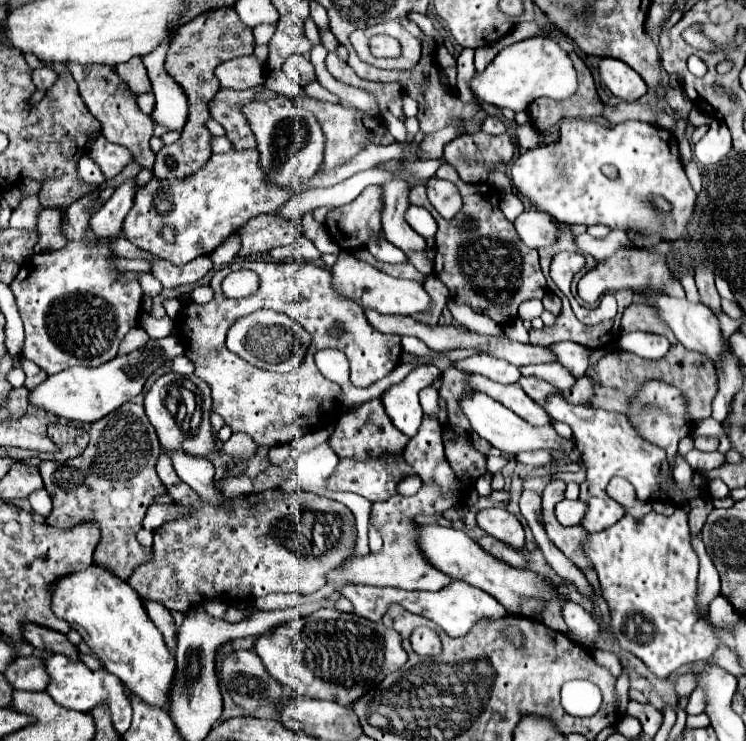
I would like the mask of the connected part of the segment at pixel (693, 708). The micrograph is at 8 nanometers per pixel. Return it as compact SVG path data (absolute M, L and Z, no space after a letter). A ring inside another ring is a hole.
M694 689L692 695L690 695L686 713L688 713L688 715L700 715L702 711L704 711L704 697L702 697L702 691L700 691L700 689Z

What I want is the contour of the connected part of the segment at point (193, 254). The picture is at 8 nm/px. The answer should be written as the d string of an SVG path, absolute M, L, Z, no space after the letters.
M232 149L224 155L214 153L190 181L150 179L140 187L124 219L122 235L136 247L182 267L224 245L228 235L236 233L250 217L276 213L292 195L288 187L284 189L266 179L258 149Z

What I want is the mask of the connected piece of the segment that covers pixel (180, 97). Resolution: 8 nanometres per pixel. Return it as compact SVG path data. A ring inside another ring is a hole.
M164 41L146 57L142 57L156 95L154 111L150 117L156 125L164 125L168 131L182 131L188 119L188 101L182 87L164 71L164 57L168 47L170 43Z

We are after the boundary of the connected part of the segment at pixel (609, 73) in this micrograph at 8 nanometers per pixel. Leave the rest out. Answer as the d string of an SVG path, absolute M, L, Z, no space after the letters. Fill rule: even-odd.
M602 59L598 65L600 81L612 91L614 97L624 101L638 101L642 95L646 95L648 85L644 79L626 63L618 59Z

